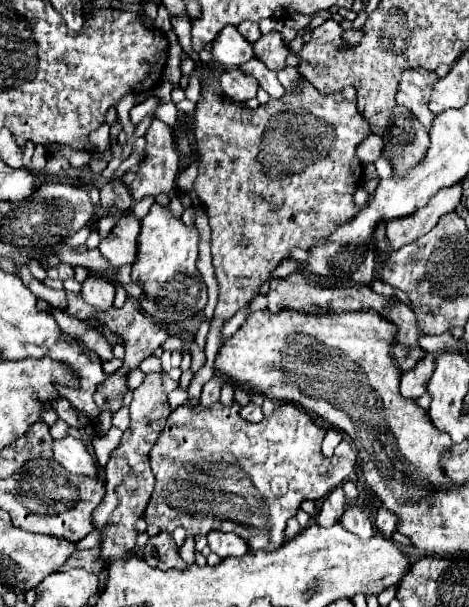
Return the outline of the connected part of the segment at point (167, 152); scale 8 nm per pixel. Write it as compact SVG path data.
M153 119L145 139L147 157L137 171L135 181L129 185L135 201L141 201L143 197L157 197L159 193L171 193L179 173L179 151L173 141L173 129L159 119Z

